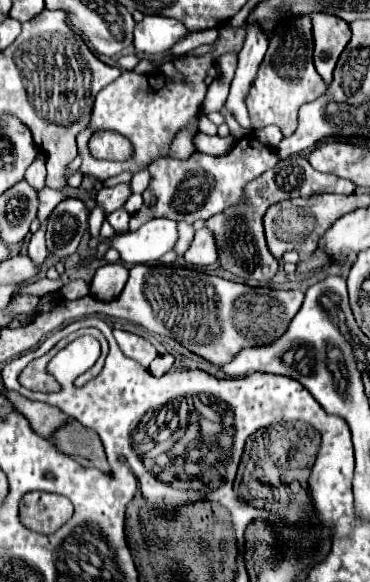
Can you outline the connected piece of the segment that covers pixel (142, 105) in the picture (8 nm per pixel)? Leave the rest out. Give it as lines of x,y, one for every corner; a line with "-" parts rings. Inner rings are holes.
243,26
241,28
219,28
219,38
215,42
213,52
207,52
203,56
181,56
181,58
173,60
175,70
183,76
181,82
175,78
169,78
169,76
159,76
159,74
141,76
133,70
123,72
115,82
111,82
97,94
95,106
93,106
93,116
91,116
91,126
77,136
79,156
83,160
79,170
83,174
89,174
103,182
121,172
135,174
139,170
145,170
159,156
161,158
167,156
169,146
171,146
173,138
177,136
177,132
183,130
185,126
193,124
197,112
201,110
201,104
203,104
205,92
207,92
207,86
205,86
207,70
217,62
219,56
223,56
223,52
231,52
231,50
239,52
241,48
243,48
-
145,84
147,84
147,88
143,88
-
95,130
121,130
121,134
127,136
131,140
131,144
135,146
135,160
93,164
93,156
89,154
87,142

